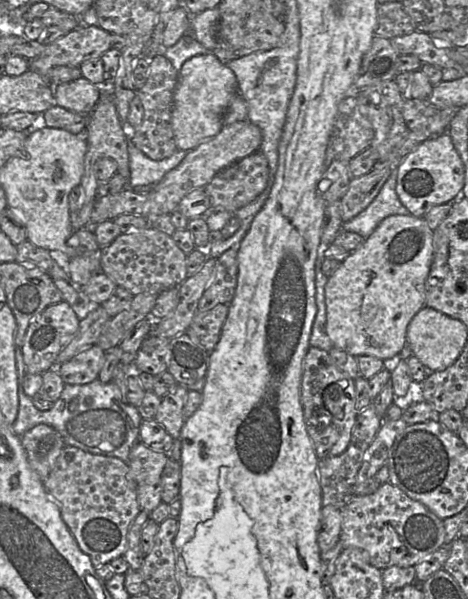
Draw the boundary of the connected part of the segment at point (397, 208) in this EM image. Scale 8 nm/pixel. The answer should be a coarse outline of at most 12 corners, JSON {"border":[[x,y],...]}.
{"border":[[394,170],[375,199],[342,230],[367,239],[383,219],[411,215]]}

